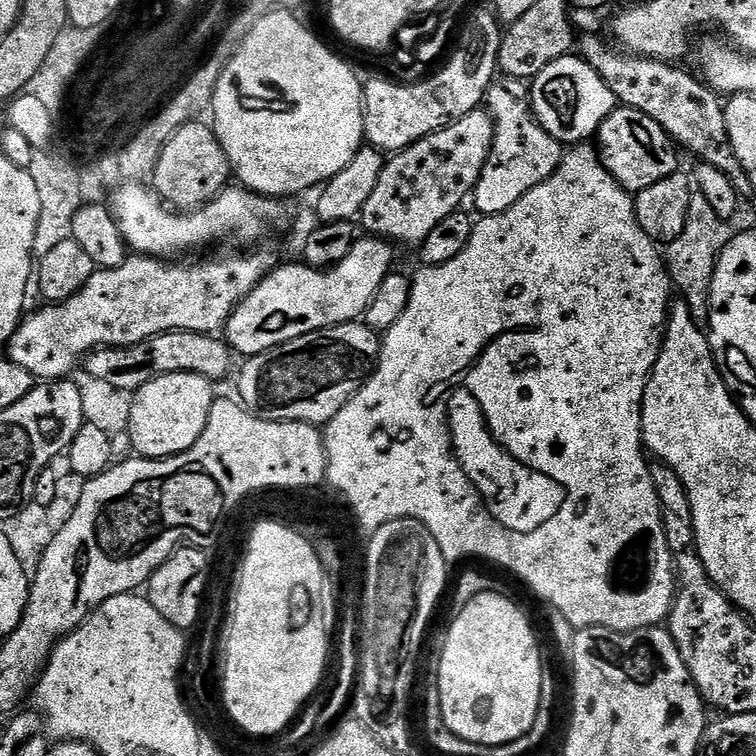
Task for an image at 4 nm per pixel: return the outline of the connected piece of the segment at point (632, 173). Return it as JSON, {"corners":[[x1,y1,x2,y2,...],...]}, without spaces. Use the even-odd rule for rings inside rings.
{"corners":[[616,107,606,122,602,122,594,140,604,168,630,193,646,190,646,186,654,186,654,182,662,182,662,178,670,178,670,174,678,171,677,145,668,132,642,110]]}

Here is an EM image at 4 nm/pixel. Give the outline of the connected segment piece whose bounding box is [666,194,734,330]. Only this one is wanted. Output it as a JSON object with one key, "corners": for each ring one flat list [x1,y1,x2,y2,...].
{"corners":[[701,194,693,195,690,202,690,214,686,214,686,226,674,242,667,245,666,263,668,276,672,279,673,289,682,295,683,303,687,304,696,319,696,325,704,330,708,327,708,314,712,307,710,294,712,293,712,279,718,258,722,250,732,241,734,231,731,223,718,218,716,211]]}

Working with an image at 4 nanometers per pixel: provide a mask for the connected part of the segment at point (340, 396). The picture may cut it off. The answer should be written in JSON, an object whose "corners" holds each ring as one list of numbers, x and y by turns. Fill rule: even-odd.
{"corners":[[363,322,320,328,277,348,247,357,240,372,240,396,245,408,264,420,289,420,327,426,358,394,360,384,376,371,382,340],[344,380,356,380,344,384]]}

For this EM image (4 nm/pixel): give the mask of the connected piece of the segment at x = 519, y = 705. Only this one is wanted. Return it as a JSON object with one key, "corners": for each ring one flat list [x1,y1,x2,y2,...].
{"corners":[[496,590,477,594,467,605,456,613,456,621,448,628,448,637,444,640,444,648,439,656,444,660,444,716,448,716,448,725,456,728,460,736,468,736,468,740,482,746,502,746,522,738,534,726,534,718,538,718,538,706,542,698,542,682,546,678,544,664,540,661,540,648,536,645,536,636,532,633,532,624,524,617,524,612,512,600,499,596]]}

